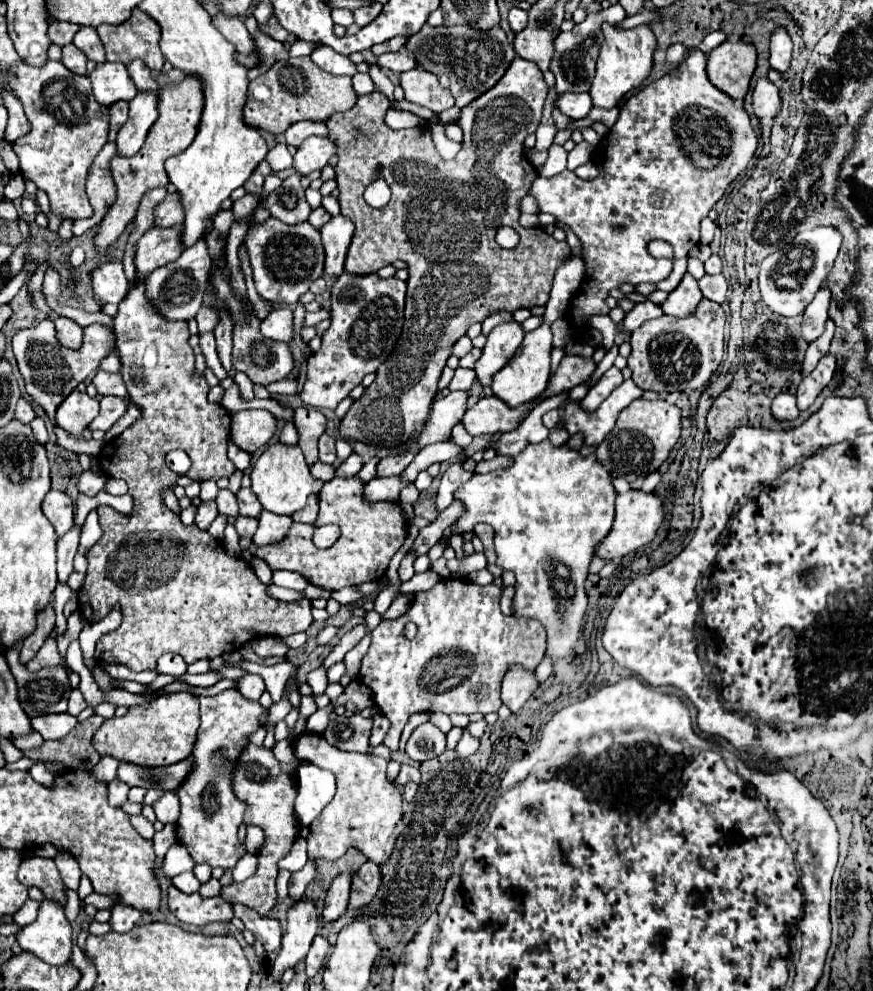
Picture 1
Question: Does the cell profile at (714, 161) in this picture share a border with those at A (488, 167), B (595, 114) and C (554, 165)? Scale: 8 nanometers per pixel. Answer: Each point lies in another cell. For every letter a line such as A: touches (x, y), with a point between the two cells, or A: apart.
A: touches (532, 183)
B: touches (615, 119)
C: touches (552, 176)

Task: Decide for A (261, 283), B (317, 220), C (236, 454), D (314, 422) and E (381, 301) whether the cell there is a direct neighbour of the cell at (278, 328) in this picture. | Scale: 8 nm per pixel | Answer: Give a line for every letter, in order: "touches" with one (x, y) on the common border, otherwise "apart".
A: touches (284, 304)
B: apart
C: apart
D: apart
E: apart

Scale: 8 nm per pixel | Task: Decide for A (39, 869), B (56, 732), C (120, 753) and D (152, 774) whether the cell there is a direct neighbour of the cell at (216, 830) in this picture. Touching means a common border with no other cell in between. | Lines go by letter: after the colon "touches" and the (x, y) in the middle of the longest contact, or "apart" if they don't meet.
A: apart
B: apart
C: touches (195, 742)
D: touches (189, 774)

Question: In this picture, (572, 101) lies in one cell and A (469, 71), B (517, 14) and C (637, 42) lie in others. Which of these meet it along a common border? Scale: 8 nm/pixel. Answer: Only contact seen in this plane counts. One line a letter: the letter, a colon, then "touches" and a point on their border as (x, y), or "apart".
A: apart
B: apart
C: touches (591, 98)

